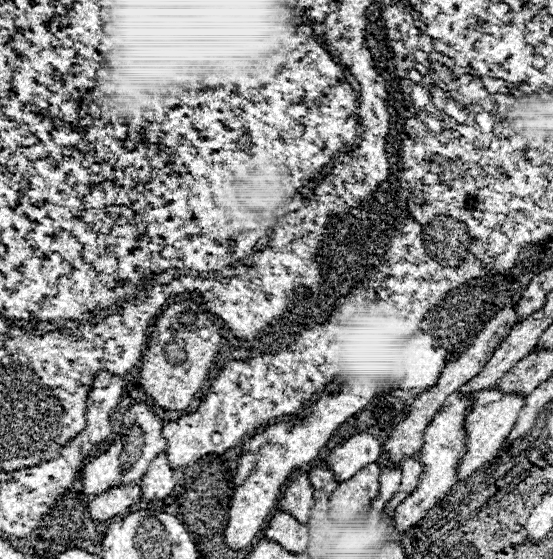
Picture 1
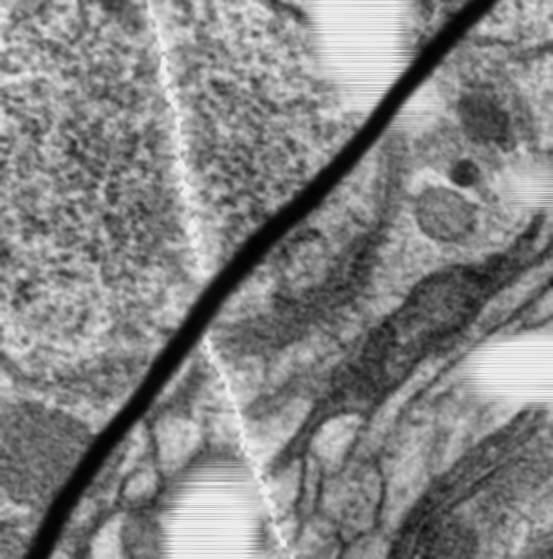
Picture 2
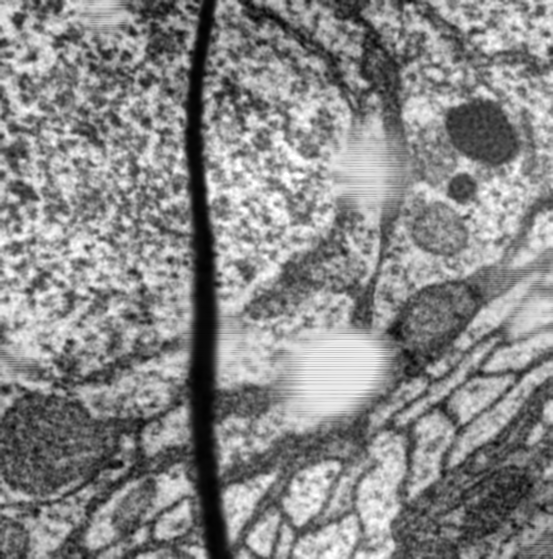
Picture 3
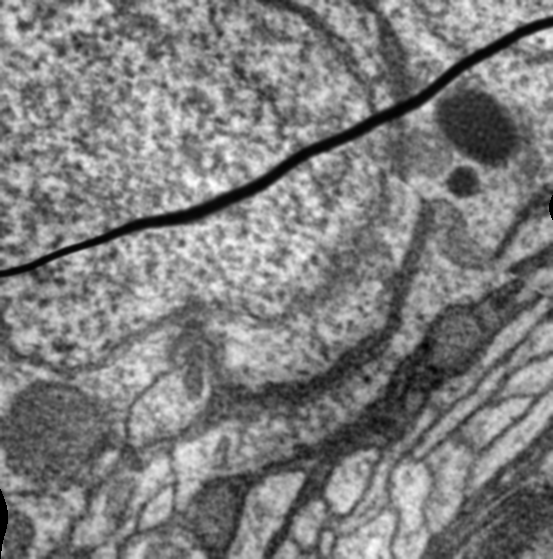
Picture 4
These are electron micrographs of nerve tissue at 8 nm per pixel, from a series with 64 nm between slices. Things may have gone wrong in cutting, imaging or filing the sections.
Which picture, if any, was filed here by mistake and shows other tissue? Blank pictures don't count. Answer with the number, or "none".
none

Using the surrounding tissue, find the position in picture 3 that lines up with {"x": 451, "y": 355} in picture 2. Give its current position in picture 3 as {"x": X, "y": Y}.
{"x": 441, "y": 365}

